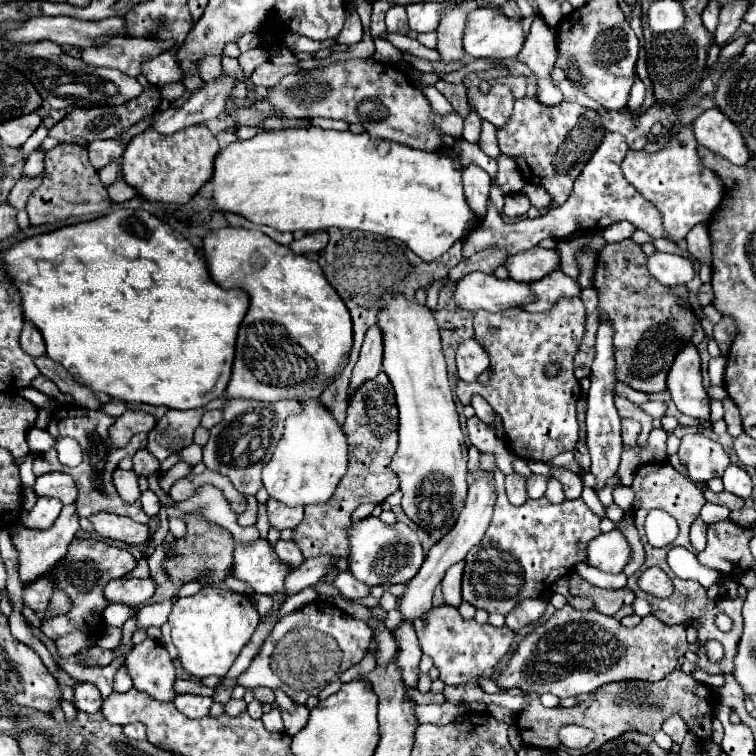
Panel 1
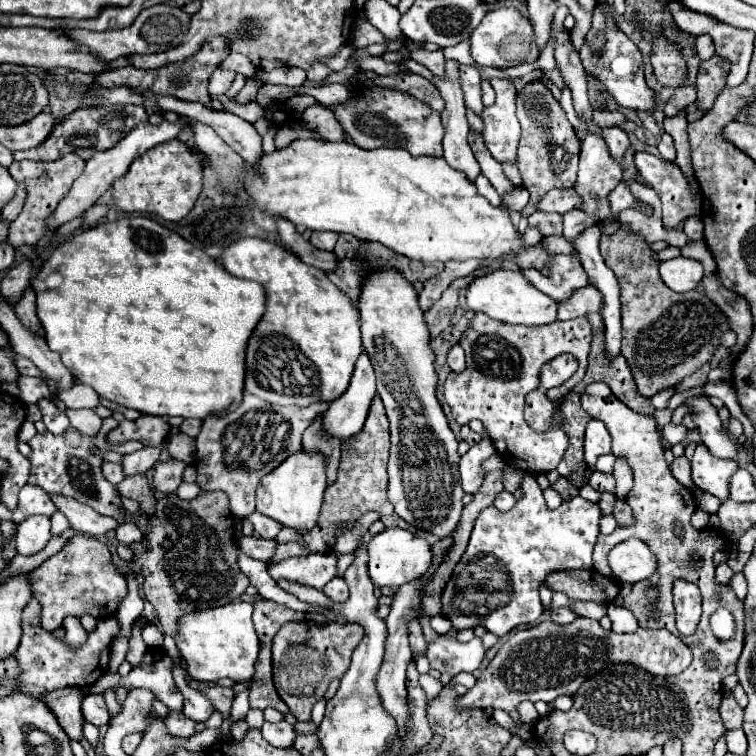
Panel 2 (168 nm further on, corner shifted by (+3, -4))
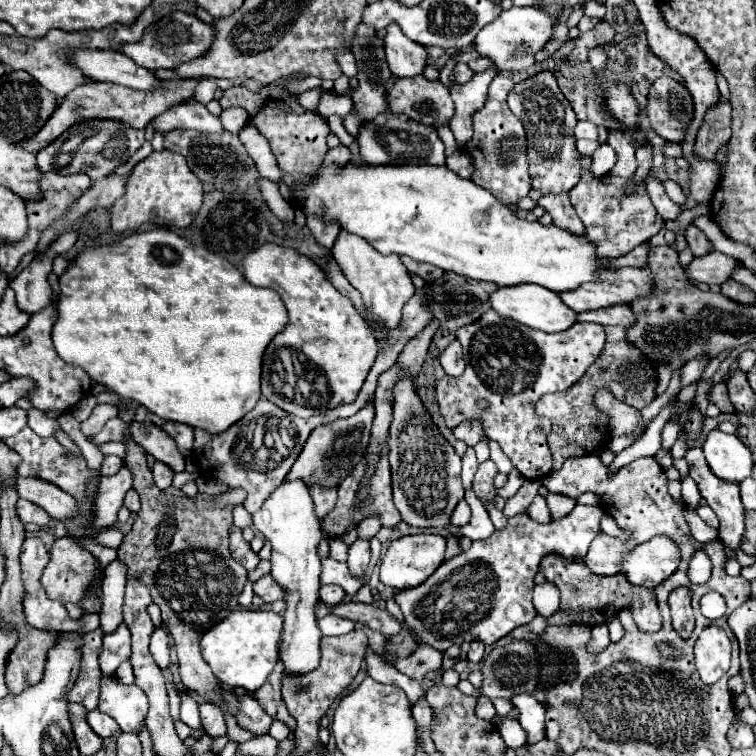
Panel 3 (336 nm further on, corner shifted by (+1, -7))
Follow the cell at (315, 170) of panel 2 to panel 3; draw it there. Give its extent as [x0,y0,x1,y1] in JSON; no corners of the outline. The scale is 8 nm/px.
[292,164,606,332]

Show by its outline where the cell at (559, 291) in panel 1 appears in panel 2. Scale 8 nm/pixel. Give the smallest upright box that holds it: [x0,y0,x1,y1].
[558,285,602,321]

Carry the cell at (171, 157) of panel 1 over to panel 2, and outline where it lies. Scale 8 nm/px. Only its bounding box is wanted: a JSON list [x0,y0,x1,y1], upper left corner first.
[112,139,204,221]

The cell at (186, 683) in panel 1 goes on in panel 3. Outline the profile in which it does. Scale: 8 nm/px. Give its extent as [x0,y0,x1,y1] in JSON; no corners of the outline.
[236,696,274,738]

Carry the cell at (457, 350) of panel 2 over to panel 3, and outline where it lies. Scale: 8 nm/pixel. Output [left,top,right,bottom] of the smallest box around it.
[440,340,464,376]

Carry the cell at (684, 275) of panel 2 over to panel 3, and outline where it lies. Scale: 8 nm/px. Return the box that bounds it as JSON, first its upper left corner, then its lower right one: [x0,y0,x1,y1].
[688,252,740,286]

